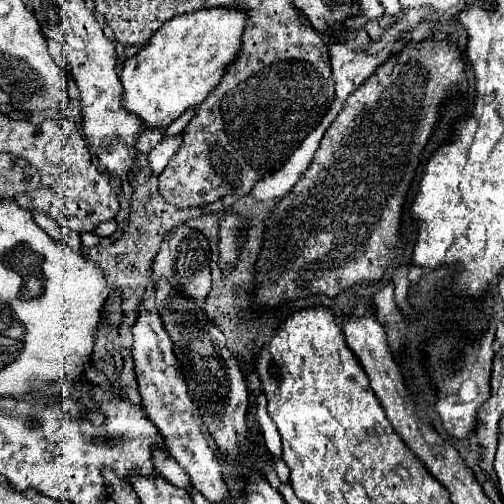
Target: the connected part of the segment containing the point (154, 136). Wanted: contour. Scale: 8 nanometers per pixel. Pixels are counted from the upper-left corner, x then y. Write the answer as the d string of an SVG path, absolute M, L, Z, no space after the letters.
M144 129L136 139L137 154L148 154L149 151L164 137L165 129Z

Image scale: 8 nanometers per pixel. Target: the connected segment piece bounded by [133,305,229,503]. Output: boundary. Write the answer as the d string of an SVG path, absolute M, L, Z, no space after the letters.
M141 305L141 315L133 325L133 341L135 341L133 343L135 373L137 373L139 393L143 399L147 419L153 421L153 425L157 427L157 431L165 441L167 451L185 469L185 473L191 479L191 485L199 493L203 493L211 503L221 503L223 499L229 497L227 485L221 475L221 465L193 415L193 401L187 395L187 383L181 373L181 363L173 353L171 337L167 335L161 317L157 313L147 311L143 305Z

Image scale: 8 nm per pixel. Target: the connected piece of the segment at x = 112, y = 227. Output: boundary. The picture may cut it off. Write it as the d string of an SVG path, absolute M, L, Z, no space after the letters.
M112 219L107 222L99 223L93 233L102 238L109 238L116 231L116 229L117 223L115 219Z

